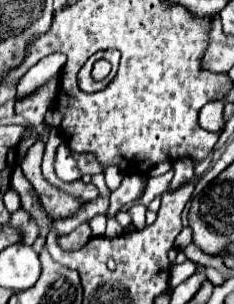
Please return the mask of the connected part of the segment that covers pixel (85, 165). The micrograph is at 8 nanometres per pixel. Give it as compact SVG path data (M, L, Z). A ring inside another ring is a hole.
M73 153L73 155L75 155L77 165L79 165L79 169L81 169L83 173L87 173L87 175L97 175L97 173L103 171L101 163L97 161L97 157L95 157L93 153Z

